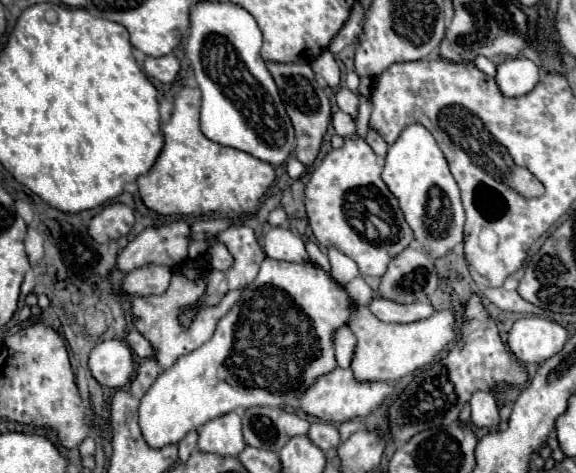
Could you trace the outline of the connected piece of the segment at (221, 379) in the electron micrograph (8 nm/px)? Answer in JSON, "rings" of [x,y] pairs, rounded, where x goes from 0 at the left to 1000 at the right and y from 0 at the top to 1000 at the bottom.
{"rings":[[[460,545],[446,588],[422,613],[418,634],[380,677],[370,715],[332,748],[314,753],[297,778],[273,795],[241,850],[241,905],[262,947],[311,939],[332,909],[342,909],[342,901],[411,863],[516,863],[519,837],[547,808],[547,799],[585,774],[575,710],[582,693],[602,685],[613,643],[602,617],[547,562],[550,558],[543,554],[509,558]]]}

